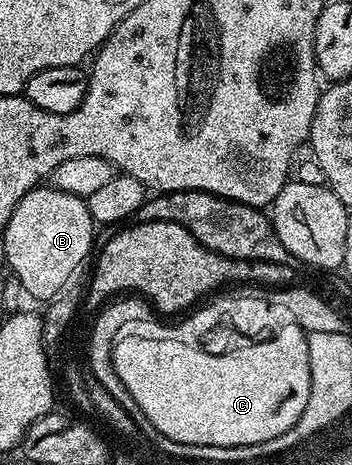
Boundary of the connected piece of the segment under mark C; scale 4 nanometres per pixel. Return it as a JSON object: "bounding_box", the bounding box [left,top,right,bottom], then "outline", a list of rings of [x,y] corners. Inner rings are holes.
{"bounding_box":[117,325,310,447],"outline":[[[285,325],[272,336],[271,339],[263,339],[260,343],[248,343],[237,346],[231,351],[226,351],[222,355],[211,355],[205,351],[199,351],[197,347],[192,347],[188,343],[179,343],[169,339],[148,339],[145,335],[139,339],[132,339],[125,343],[124,350],[117,358],[122,377],[122,385],[129,390],[131,397],[138,403],[138,408],[144,416],[169,439],[179,443],[189,443],[191,446],[222,446],[241,447],[242,445],[258,445],[271,439],[277,439],[282,433],[286,433],[302,417],[302,409],[310,401],[310,349],[308,348],[307,334],[301,332],[295,325]]]}

